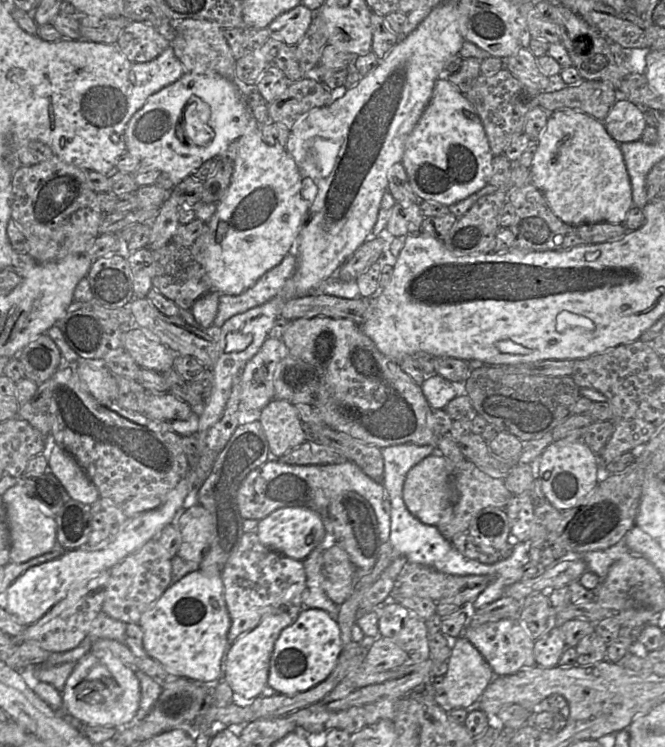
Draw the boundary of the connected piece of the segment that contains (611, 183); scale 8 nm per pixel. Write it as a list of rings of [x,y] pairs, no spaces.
[[[559,109],[549,114],[546,126],[542,130],[538,141],[535,143],[536,152],[532,160],[530,170],[530,183],[535,186],[544,196],[552,212],[563,222],[570,225],[607,222],[611,224],[623,224],[628,211],[633,207],[632,188],[629,175],[624,163],[619,144],[607,133],[604,122],[574,109]]]

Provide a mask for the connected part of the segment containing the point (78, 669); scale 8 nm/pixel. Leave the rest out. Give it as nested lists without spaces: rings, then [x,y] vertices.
[[[109,651],[89,652],[77,662],[62,691],[63,711],[83,725],[123,727],[132,721],[140,704],[135,673]]]

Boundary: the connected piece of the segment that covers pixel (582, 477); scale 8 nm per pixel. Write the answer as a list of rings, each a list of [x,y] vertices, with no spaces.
[[[565,438],[554,440],[541,453],[539,465],[539,479],[541,488],[548,501],[559,510],[566,510],[574,507],[577,502],[588,495],[598,482],[601,476],[608,477],[609,472],[600,466],[598,457],[580,439]]]

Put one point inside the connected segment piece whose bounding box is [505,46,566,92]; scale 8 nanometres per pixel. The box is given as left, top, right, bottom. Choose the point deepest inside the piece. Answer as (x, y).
(522, 65)

